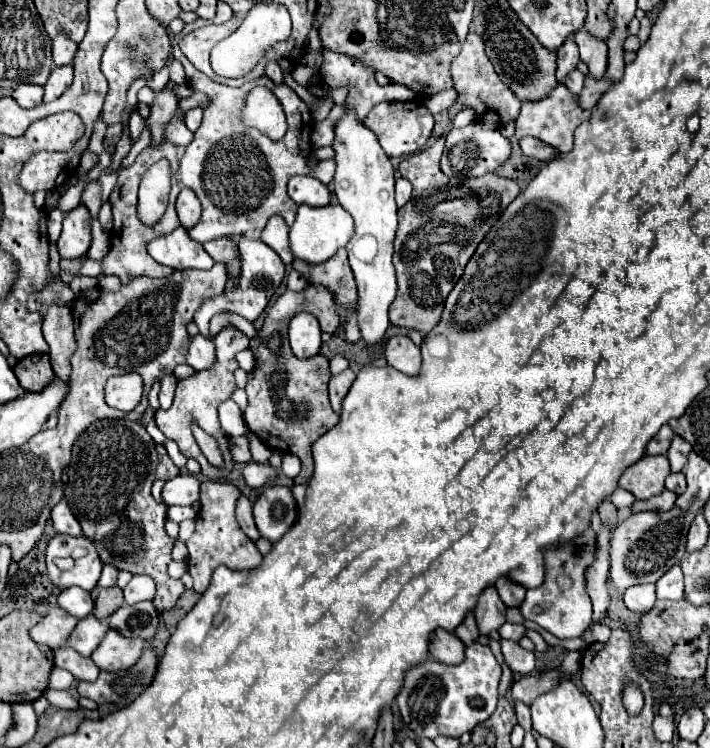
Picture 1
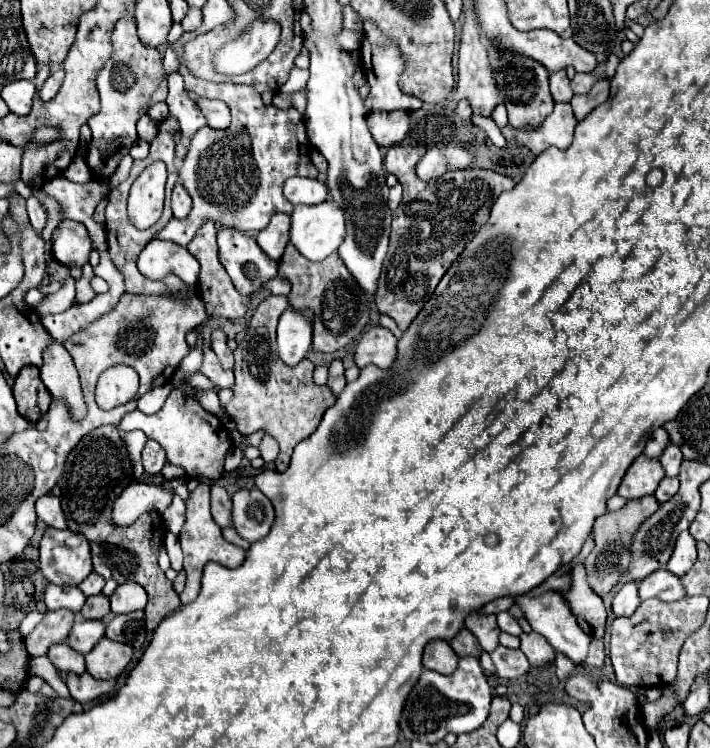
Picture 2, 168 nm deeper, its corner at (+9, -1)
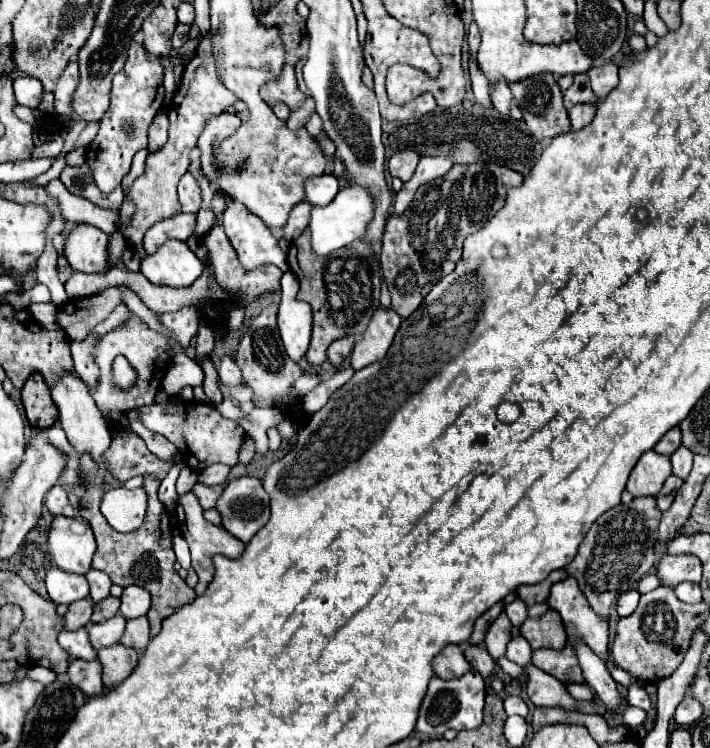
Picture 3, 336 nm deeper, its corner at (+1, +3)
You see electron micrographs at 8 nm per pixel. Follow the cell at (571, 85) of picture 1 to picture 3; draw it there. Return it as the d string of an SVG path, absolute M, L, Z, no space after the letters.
M610 62L590 68L588 76L592 82L592 90L598 98L606 98L618 86L618 68Z

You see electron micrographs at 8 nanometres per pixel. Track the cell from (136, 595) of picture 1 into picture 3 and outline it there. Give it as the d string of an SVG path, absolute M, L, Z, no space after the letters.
M126 586L120 600L122 600L120 614L126 620L146 616L146 612L150 608L150 594L148 594L148 590L144 590L140 586Z

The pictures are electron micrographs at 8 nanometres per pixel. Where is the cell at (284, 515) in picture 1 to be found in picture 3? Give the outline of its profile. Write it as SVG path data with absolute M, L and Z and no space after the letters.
M240 476L224 486L224 494L216 502L222 526L244 544L268 522L270 504L260 480Z

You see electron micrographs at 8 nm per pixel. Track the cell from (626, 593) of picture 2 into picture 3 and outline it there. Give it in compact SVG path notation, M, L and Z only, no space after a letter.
M628 590L628 592L620 594L620 598L618 598L618 602L616 602L616 612L618 612L618 616L628 616L628 614L632 614L632 612L636 610L636 606L638 606L638 598L640 598L640 594L638 594L636 590Z

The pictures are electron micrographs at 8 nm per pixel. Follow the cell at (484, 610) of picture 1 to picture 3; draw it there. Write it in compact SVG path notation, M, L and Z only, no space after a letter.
M502 612L502 614L494 620L494 624L490 626L484 644L486 644L488 654L490 654L494 660L498 660L498 658L502 658L502 656L506 654L506 646L508 646L510 638L512 638L510 628L512 628L512 624L510 624L510 620L508 620L508 616L506 616L504 612Z

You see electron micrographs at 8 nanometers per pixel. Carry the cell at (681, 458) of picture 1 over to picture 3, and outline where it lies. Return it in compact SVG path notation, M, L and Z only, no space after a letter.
M680 446L672 456L670 456L670 462L672 462L672 474L678 476L678 478L686 478L692 470L692 458L694 454L686 448L686 446Z

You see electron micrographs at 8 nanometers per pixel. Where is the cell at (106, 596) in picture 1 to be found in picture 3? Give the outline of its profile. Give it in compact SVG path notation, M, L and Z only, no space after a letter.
M108 596L106 600L98 602L94 606L94 614L92 614L92 622L104 622L112 616L118 614L118 608L120 608L120 598L114 598L114 596Z

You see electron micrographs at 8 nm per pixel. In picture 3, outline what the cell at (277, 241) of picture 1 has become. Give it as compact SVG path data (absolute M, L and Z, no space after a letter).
M300 202L298 206L294 206L292 212L290 212L290 218L288 218L288 224L282 230L284 232L282 238L286 238L288 242L296 240L302 234L302 230L308 226L308 214L310 214L310 210L312 210L310 202Z

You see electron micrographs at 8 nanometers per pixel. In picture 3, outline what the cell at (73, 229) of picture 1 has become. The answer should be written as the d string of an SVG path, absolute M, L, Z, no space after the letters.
M78 224L66 240L66 260L74 272L106 274L108 266L108 234L90 224Z

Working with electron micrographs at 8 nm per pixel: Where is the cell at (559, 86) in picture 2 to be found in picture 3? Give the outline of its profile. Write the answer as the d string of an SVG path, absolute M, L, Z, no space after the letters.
M574 74L574 84L564 92L566 110L570 110L576 104L600 104L600 98L592 94L588 74Z

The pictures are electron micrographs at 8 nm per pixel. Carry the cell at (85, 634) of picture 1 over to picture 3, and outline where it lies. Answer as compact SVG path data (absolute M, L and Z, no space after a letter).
M116 614L110 620L104 620L102 624L88 624L88 634L90 634L90 642L96 650L106 648L106 646L114 646L120 642L122 634L124 634L124 626L126 626L126 618Z

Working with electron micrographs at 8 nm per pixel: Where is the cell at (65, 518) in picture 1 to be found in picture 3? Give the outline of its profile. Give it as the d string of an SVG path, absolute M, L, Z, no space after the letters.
M56 484L44 498L44 504L48 506L48 510L54 514L54 516L76 516L74 508L70 506L68 502L68 496L66 496L66 490Z

